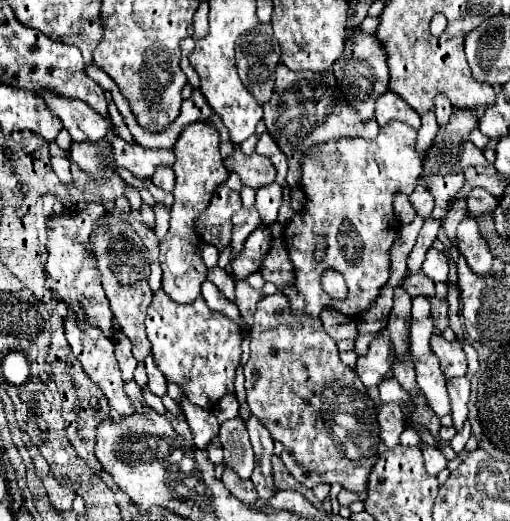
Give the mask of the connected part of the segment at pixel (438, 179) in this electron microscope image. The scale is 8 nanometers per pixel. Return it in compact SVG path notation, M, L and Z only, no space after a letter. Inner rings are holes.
M454 108L452 120L448 120L448 124L436 132L436 140L424 156L420 182L434 196L434 210L430 214L430 218L434 218L434 220L442 220L448 214L448 210L452 208L454 200L458 198L460 188L464 186L464 170L470 168L470 166L484 164L482 150L478 150L470 142L470 134L476 128L478 128L478 116L472 108Z

